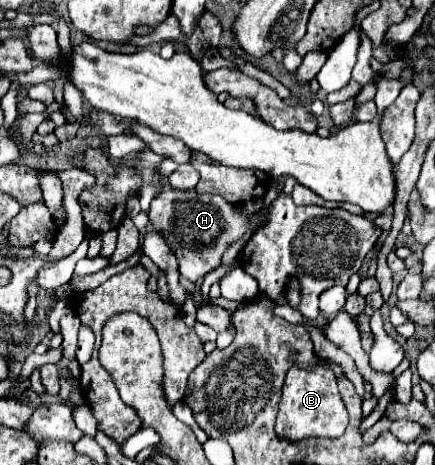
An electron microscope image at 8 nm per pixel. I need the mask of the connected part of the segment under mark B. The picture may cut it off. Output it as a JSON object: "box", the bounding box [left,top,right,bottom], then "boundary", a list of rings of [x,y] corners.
{"box":[276,359,348,441],"boundary":[[[318,359],[318,367],[314,371],[304,371],[294,365],[288,371],[282,387],[276,433],[294,441],[308,437],[340,437],[346,431],[346,425],[348,413],[338,393],[336,375],[322,365],[322,359]]]}

